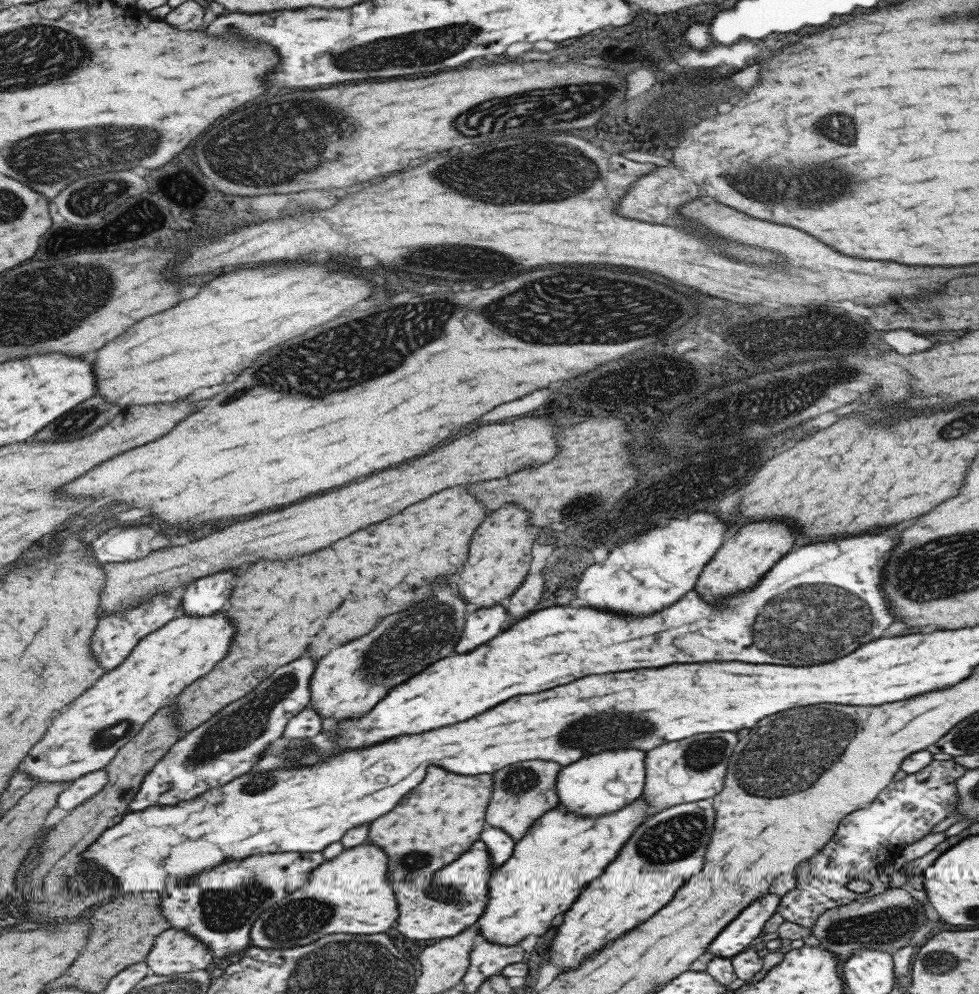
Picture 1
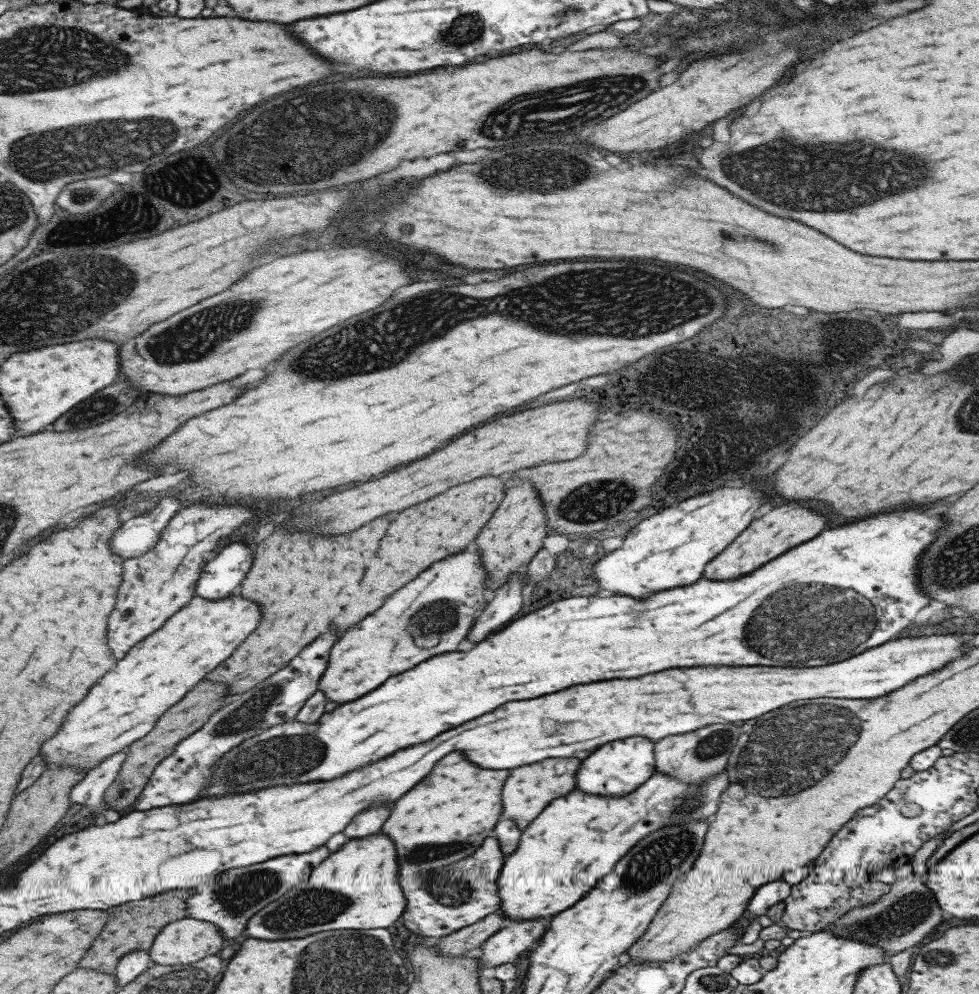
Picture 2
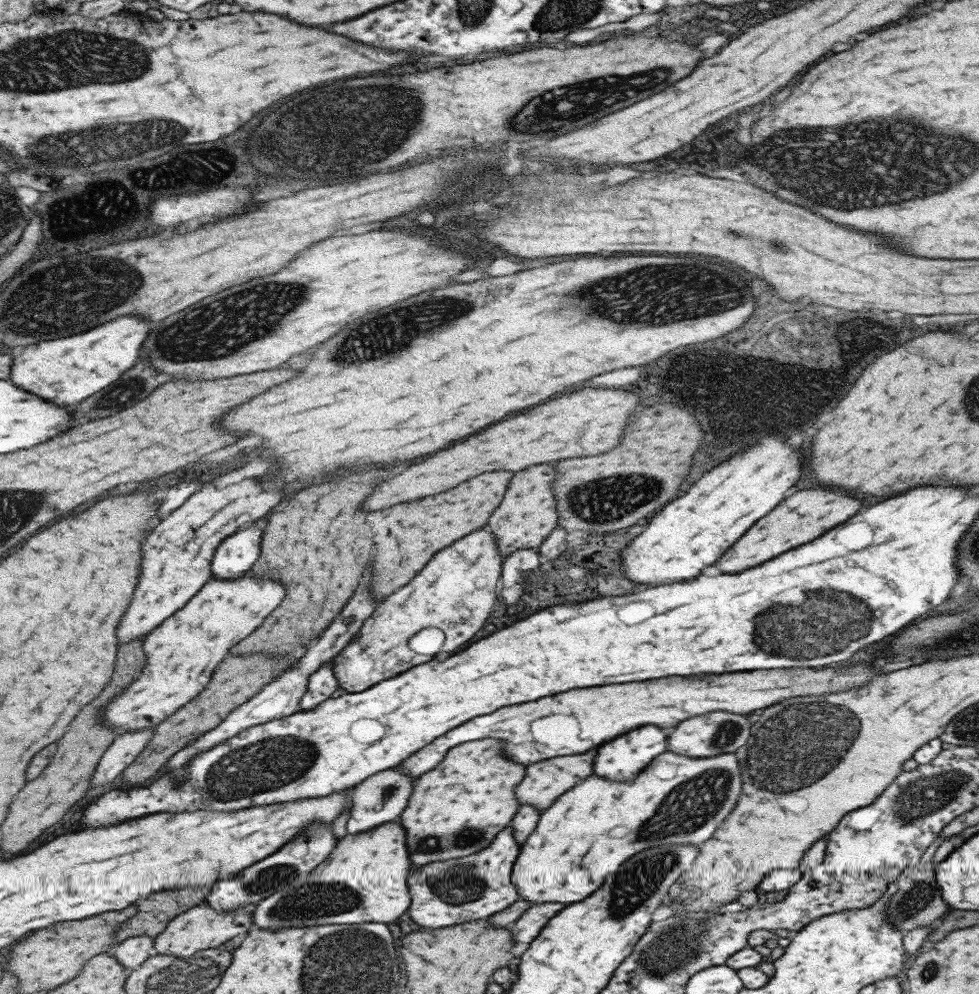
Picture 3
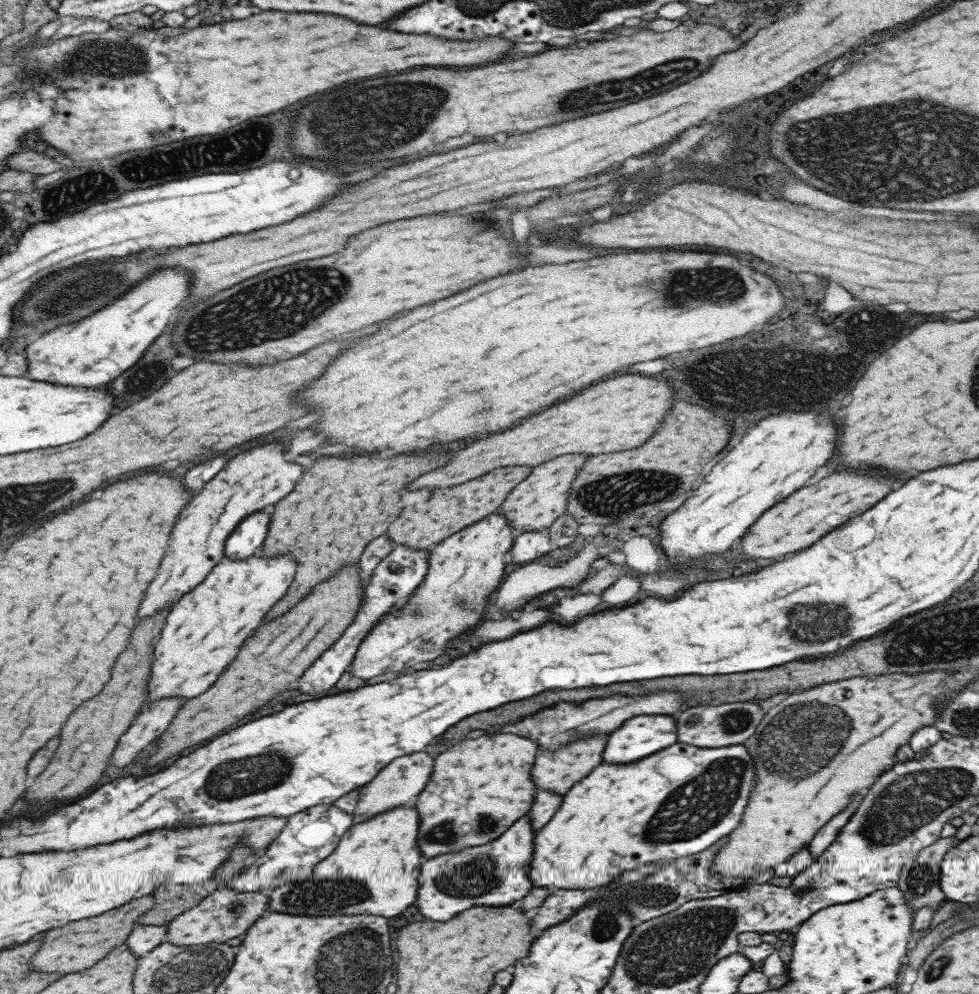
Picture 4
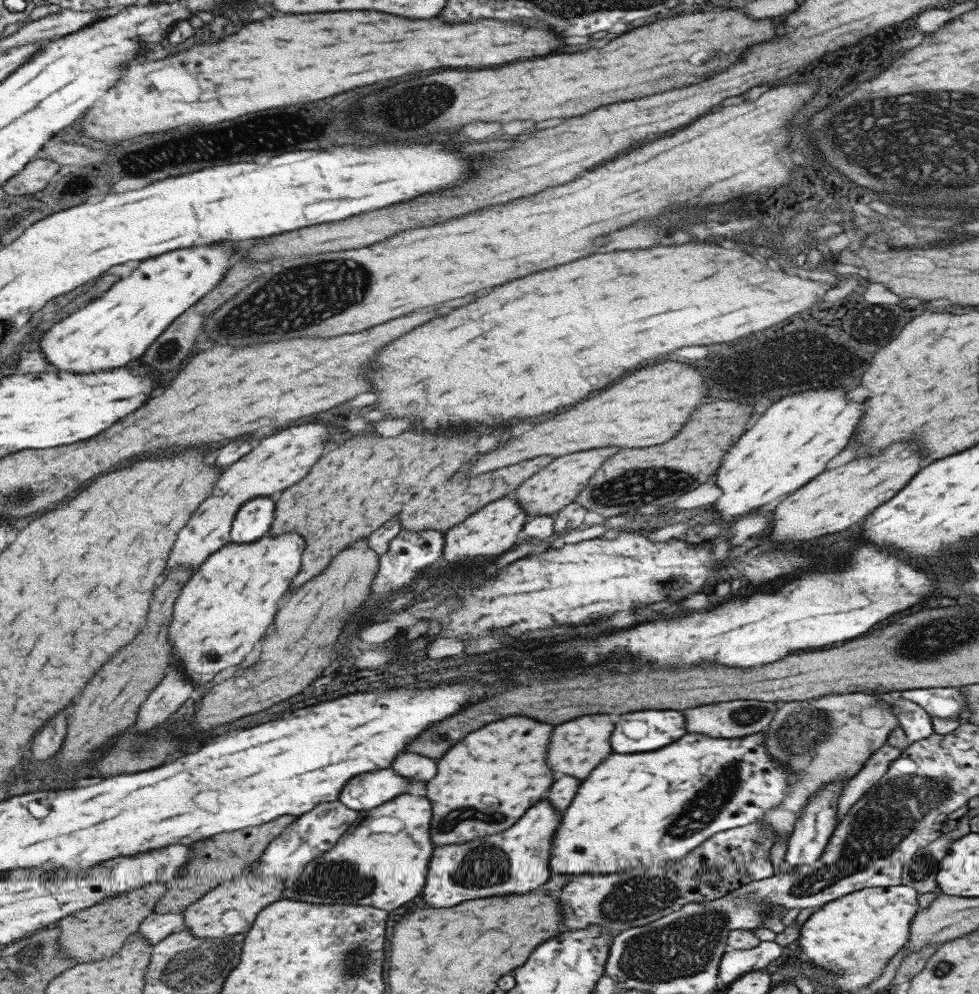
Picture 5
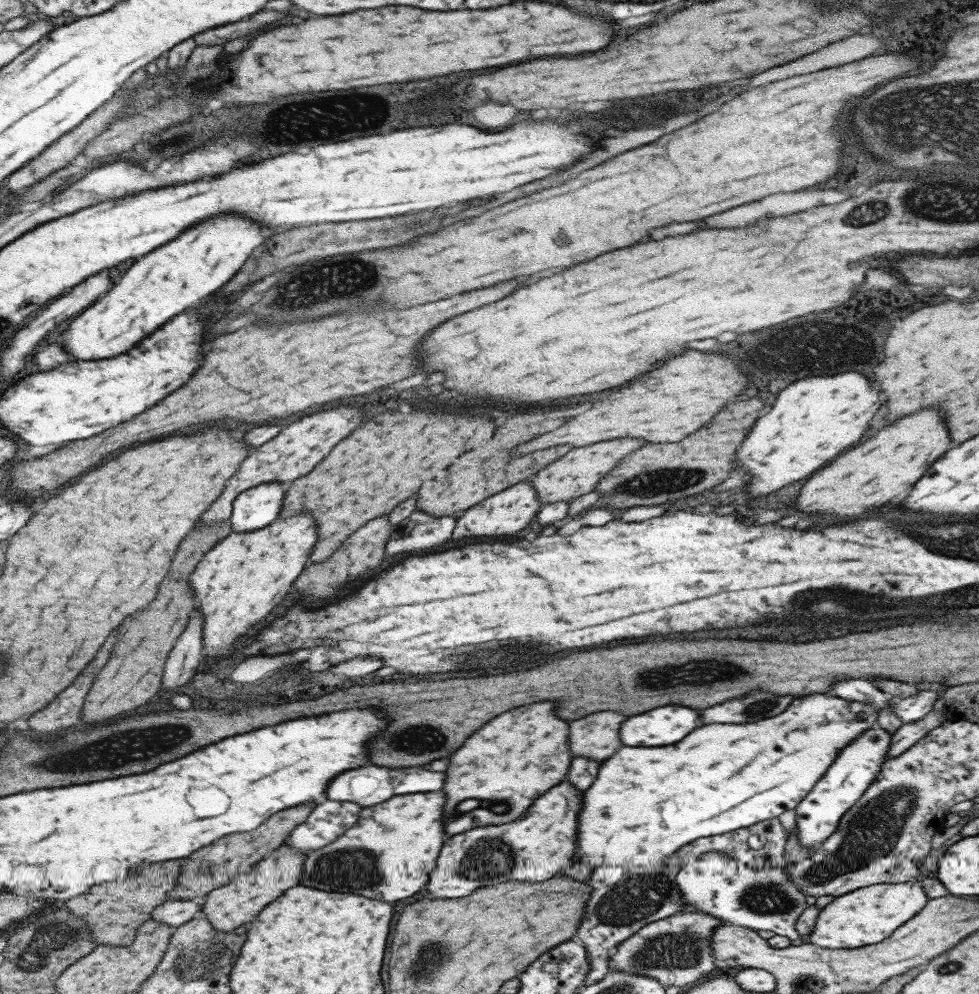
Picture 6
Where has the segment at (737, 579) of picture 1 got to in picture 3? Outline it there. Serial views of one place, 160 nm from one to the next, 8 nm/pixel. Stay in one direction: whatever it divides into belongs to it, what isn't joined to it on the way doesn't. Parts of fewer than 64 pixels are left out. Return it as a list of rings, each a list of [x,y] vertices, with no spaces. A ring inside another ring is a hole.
[[[829,488],[799,490],[793,496],[779,502],[779,506],[775,506],[775,510],[771,510],[771,514],[759,518],[759,522],[755,522],[747,532],[744,532],[743,536],[740,536],[739,540],[736,540],[713,566],[717,566],[721,572],[727,572],[727,574],[736,574],[739,570],[751,568],[751,564],[757,566],[757,562],[775,558],[795,546],[801,546],[801,544],[821,536],[825,530],[851,518],[861,508],[861,504],[863,504],[863,500],[857,500],[853,496],[847,496],[845,492],[835,492]]]

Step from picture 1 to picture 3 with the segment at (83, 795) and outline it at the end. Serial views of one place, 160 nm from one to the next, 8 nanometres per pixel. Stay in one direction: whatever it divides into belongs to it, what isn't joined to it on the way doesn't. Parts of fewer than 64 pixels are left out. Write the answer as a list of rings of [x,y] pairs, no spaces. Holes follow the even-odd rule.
[[[149,728],[125,732],[125,734],[116,736],[114,742],[103,753],[102,761],[94,774],[95,788],[117,778],[134,761],[134,758],[146,748],[152,732],[154,732],[154,729]]]

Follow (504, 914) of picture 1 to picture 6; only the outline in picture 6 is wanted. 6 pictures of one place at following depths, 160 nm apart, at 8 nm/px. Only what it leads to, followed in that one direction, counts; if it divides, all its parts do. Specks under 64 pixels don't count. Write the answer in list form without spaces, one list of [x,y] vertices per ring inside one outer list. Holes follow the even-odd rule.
[[[811,694],[795,698],[787,710],[775,718],[727,726],[701,726],[671,746],[621,746],[617,754],[601,764],[601,772],[597,772],[593,784],[585,790],[585,804],[579,812],[576,832],[575,858],[572,860],[592,868],[601,865],[659,867],[670,854],[697,838],[730,833],[775,818],[803,800],[844,746],[864,730],[876,726],[877,713],[869,704]]]

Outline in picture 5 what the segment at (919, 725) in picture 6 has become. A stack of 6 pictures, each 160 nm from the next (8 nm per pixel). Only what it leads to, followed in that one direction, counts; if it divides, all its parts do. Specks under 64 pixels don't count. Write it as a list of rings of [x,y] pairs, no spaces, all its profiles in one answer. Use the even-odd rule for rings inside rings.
[[[888,744],[880,746],[869,756],[861,768],[844,784],[840,792],[835,813],[836,826],[843,815],[847,814],[851,805],[885,774],[889,762],[900,756],[902,756],[900,750]]]

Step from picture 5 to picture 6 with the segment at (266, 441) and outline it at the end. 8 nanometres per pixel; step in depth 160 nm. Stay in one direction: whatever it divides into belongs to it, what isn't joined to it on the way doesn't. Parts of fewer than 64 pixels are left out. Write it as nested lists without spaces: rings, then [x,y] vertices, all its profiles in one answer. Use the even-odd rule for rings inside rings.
[[[339,406],[333,410],[325,410],[325,412],[317,412],[317,414],[309,414],[293,424],[289,424],[287,428],[283,428],[275,438],[271,438],[269,442],[261,444],[259,448],[255,448],[241,464],[239,470],[227,480],[227,486],[223,488],[223,494],[209,506],[209,510],[203,514],[201,524],[209,524],[209,522],[218,523],[230,518],[233,498],[261,483],[280,482],[287,483],[299,476],[305,476],[341,438],[345,438],[353,428],[357,428],[357,424],[363,418],[363,408],[359,406]]]

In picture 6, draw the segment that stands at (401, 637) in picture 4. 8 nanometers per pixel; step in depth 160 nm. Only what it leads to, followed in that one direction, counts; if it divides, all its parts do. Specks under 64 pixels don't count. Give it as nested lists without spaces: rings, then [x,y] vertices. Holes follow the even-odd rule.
[[[529,479],[508,486],[505,490],[484,498],[481,502],[467,507],[456,516],[450,538],[453,540],[473,540],[473,538],[495,538],[495,536],[513,536],[528,526],[540,509],[540,500],[533,490]]]

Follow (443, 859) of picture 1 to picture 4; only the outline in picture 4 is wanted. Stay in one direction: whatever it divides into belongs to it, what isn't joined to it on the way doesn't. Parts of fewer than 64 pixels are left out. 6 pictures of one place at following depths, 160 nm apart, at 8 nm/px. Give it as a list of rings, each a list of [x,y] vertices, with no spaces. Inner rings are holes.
[[[483,734],[441,752],[415,804],[421,818],[419,850],[423,859],[487,844],[527,814],[535,794],[529,776],[535,754],[537,744],[515,734]]]

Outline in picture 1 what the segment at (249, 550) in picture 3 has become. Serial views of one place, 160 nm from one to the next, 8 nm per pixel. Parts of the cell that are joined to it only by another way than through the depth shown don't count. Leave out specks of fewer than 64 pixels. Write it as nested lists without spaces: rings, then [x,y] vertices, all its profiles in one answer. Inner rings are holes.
[[[215,572],[211,576],[191,581],[183,587],[180,596],[179,614],[192,617],[209,616],[223,608],[231,592],[233,572]]]

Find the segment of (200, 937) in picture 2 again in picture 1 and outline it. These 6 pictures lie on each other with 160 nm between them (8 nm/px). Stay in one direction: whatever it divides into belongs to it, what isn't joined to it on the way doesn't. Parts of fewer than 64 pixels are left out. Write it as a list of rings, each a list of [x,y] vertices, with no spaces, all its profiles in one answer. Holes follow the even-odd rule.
[[[169,927],[158,934],[143,961],[153,975],[171,976],[204,969],[211,958],[212,952],[194,936]]]

